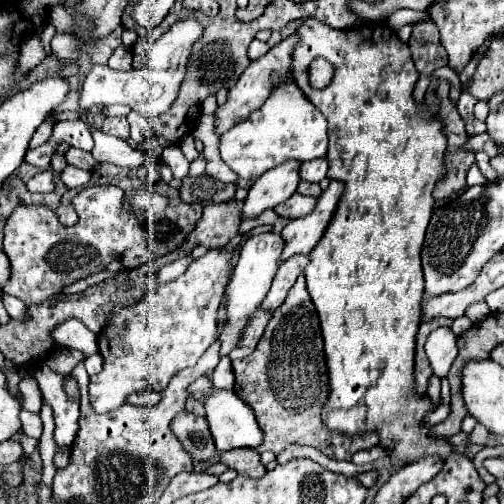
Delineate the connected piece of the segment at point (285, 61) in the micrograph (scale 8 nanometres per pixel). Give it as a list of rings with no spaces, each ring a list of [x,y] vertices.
[[[291,34],[289,38],[285,38],[283,42],[273,46],[265,56],[261,56],[249,64],[249,68],[241,74],[237,84],[229,90],[225,106],[215,110],[217,134],[225,134],[229,128],[239,124],[239,120],[247,120],[247,116],[251,112],[255,112],[255,108],[263,106],[263,100],[267,100],[267,94],[271,94],[271,88],[275,88],[275,84],[283,84],[283,80],[287,80],[287,74],[291,74],[291,60],[293,60],[293,50],[295,50],[297,40],[299,40],[299,34]]]

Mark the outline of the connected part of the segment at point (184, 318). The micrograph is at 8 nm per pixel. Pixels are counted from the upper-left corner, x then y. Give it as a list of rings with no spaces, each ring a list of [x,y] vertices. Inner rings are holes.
[[[235,246],[231,250],[225,250],[225,248],[209,250],[205,256],[193,260],[177,280],[159,286],[155,292],[149,292],[133,306],[113,312],[107,328],[97,338],[99,354],[103,356],[103,370],[89,378],[91,380],[89,402],[95,412],[103,414],[121,406],[131,392],[141,392],[141,390],[163,392],[179,370],[197,364],[197,360],[205,354],[211,342],[217,340],[217,310],[225,292],[225,284],[233,270],[231,260],[239,252],[241,252],[241,246]]]

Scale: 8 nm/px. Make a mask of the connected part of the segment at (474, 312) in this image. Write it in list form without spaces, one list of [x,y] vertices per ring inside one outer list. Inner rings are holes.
[[[479,302],[469,306],[465,315],[471,320],[473,324],[477,324],[489,316],[490,313],[491,311],[487,304],[485,302]]]

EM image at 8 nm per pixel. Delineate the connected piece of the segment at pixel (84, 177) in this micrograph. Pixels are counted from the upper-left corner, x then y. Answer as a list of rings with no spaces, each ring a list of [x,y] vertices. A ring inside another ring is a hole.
[[[65,166],[65,170],[59,174],[59,178],[63,180],[63,184],[67,188],[77,188],[77,186],[87,186],[87,182],[91,178],[91,172],[79,170],[75,166]]]

